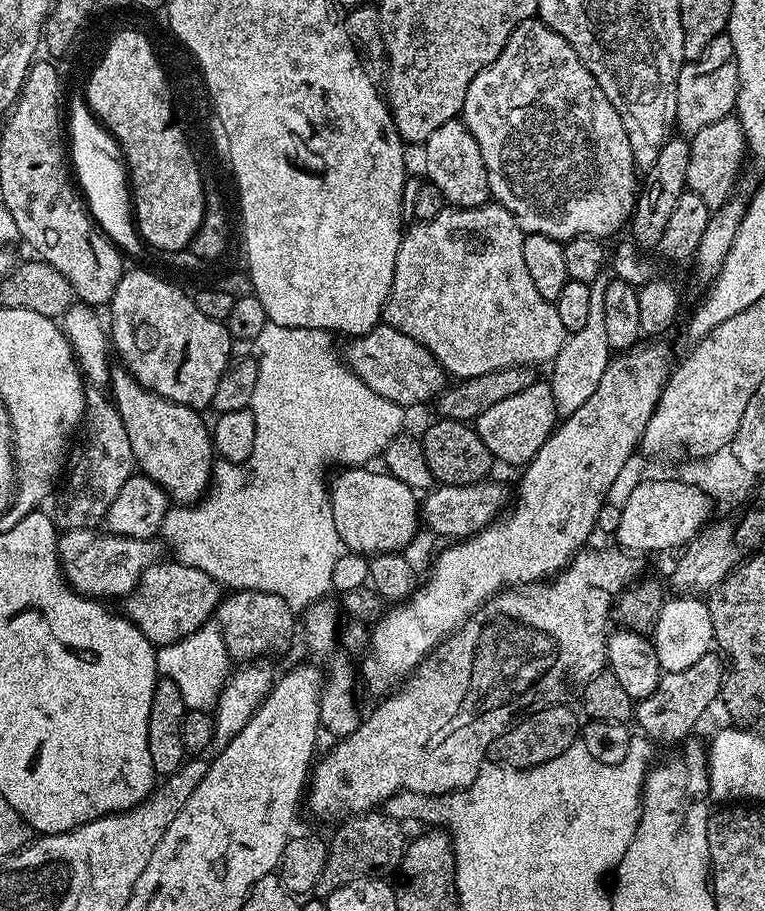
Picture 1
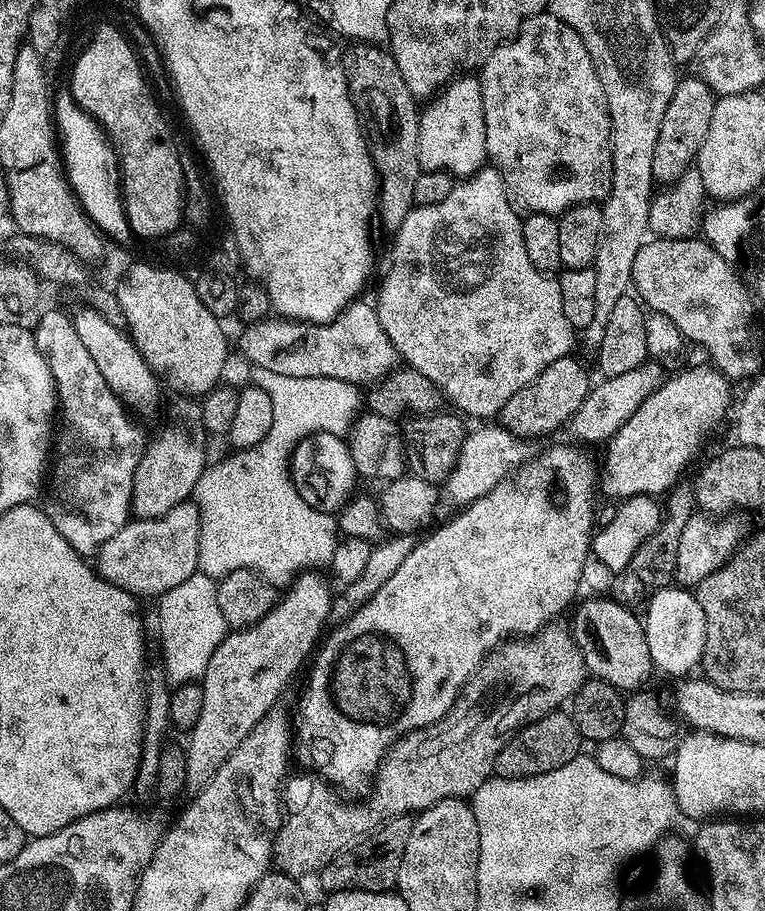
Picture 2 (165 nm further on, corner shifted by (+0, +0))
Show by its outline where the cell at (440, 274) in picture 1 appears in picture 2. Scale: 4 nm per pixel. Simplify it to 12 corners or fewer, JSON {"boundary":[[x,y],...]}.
{"boundary":[[491,166],[395,229],[386,338],[465,417],[574,330]]}

